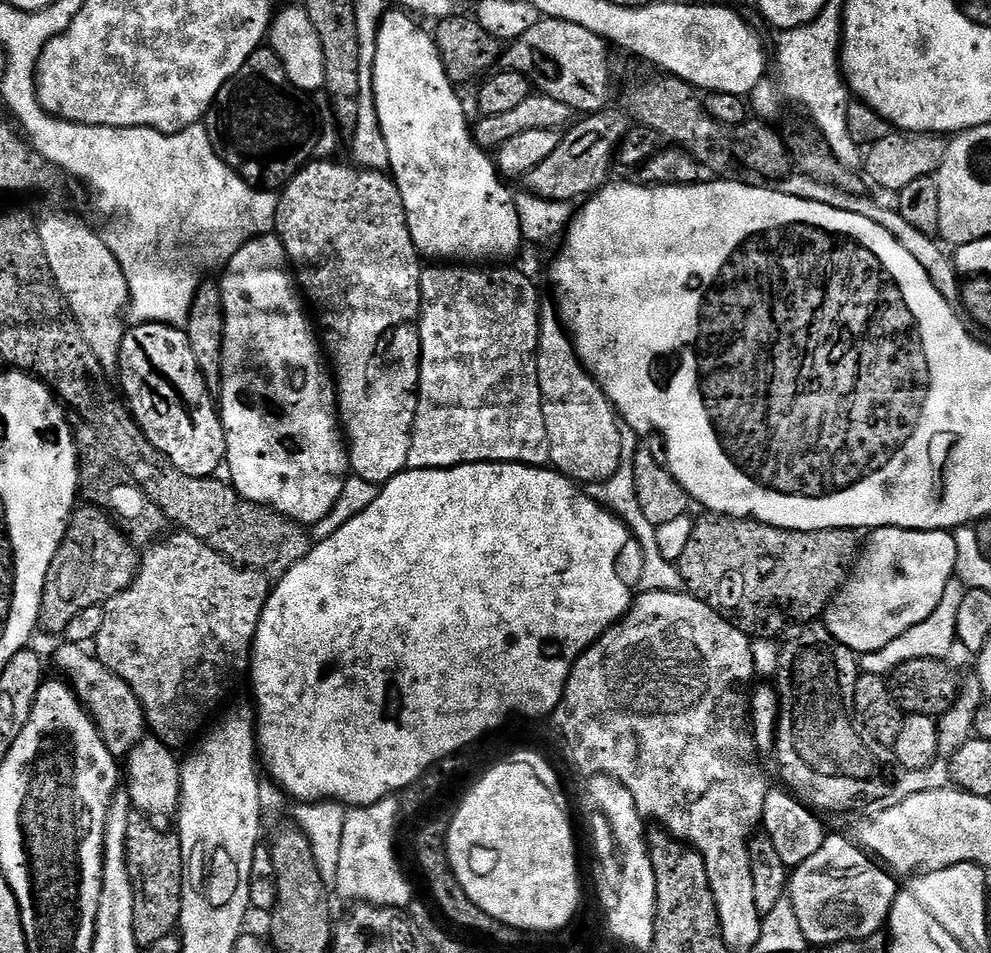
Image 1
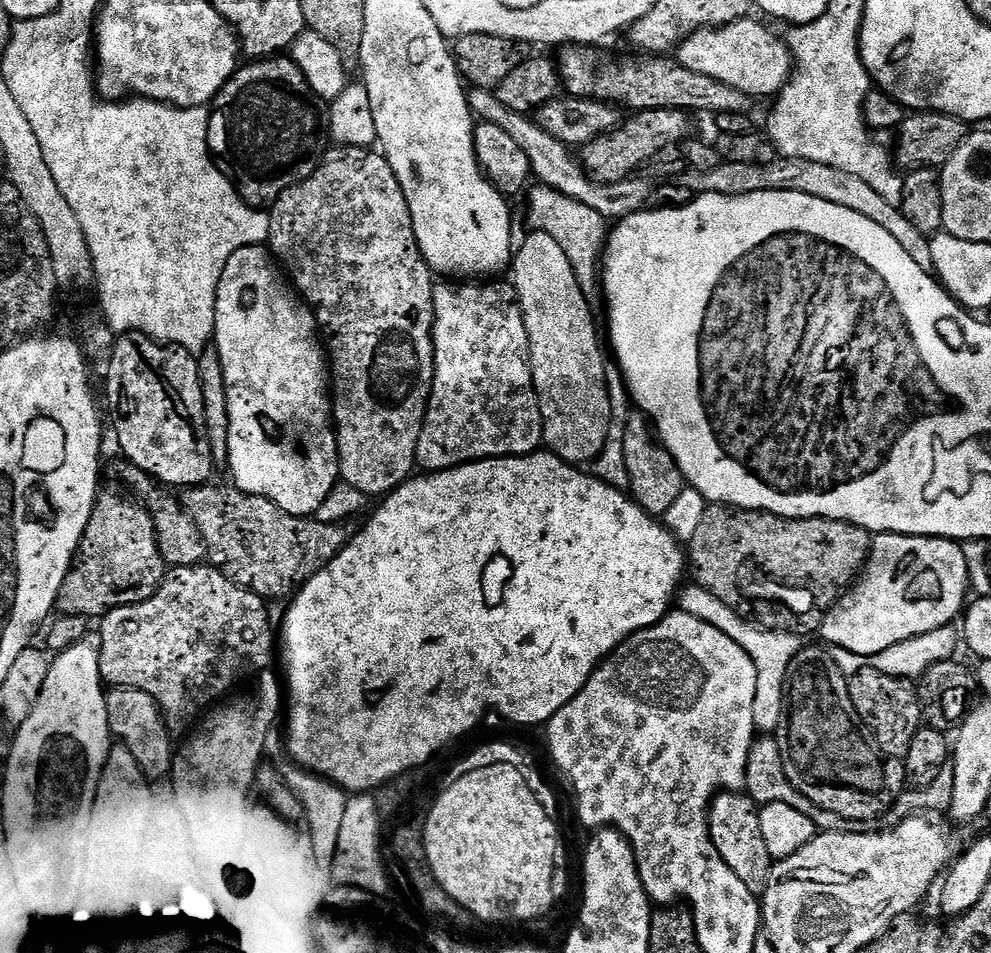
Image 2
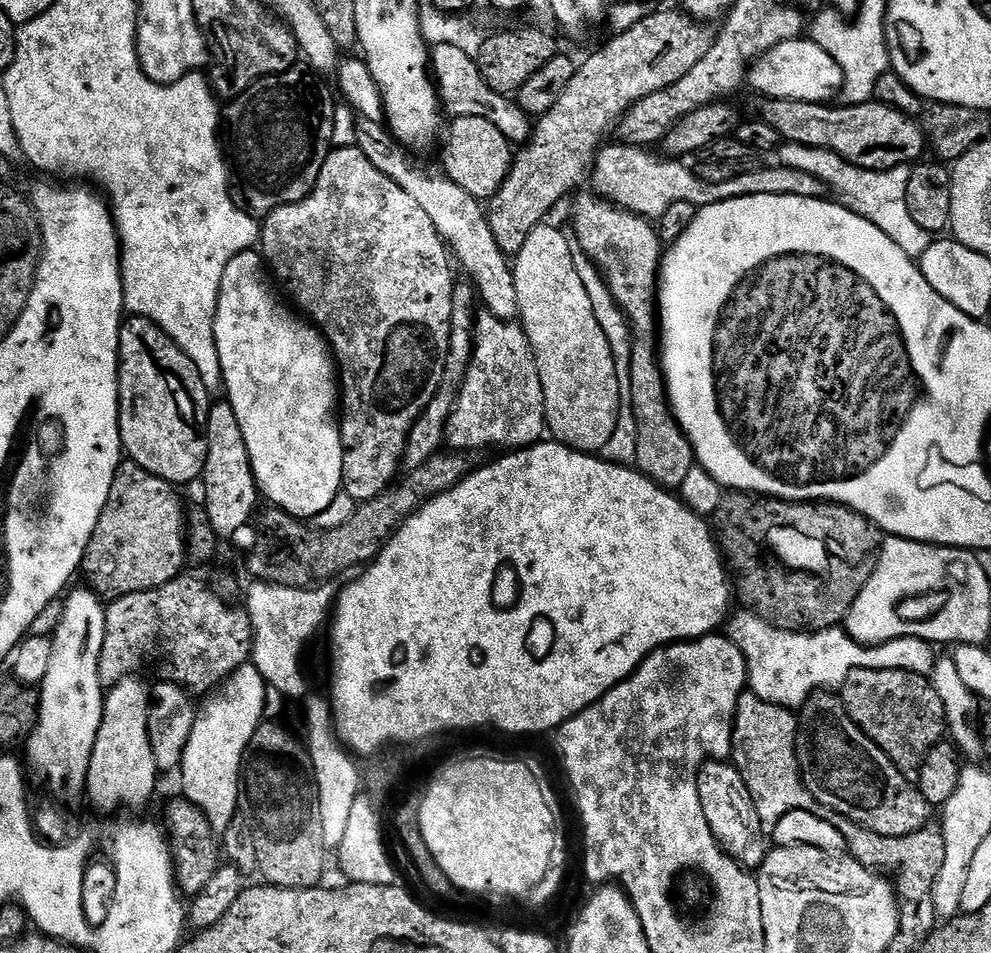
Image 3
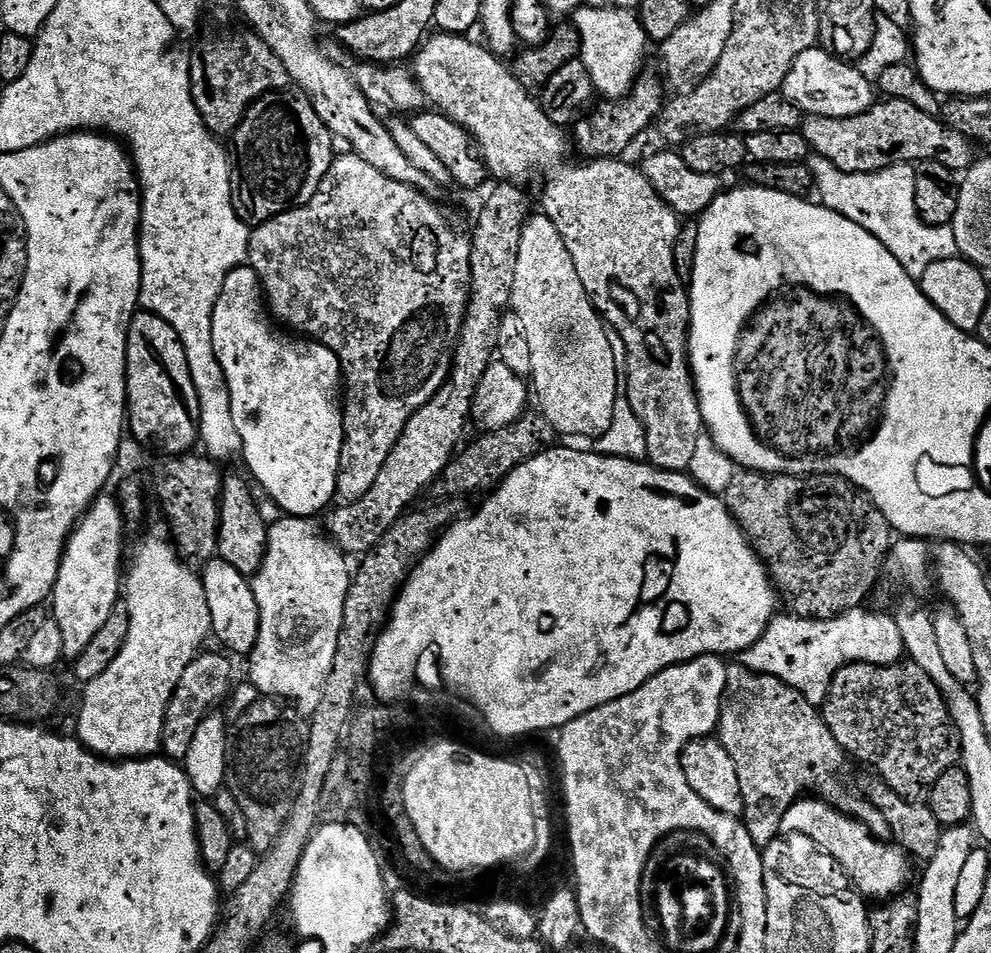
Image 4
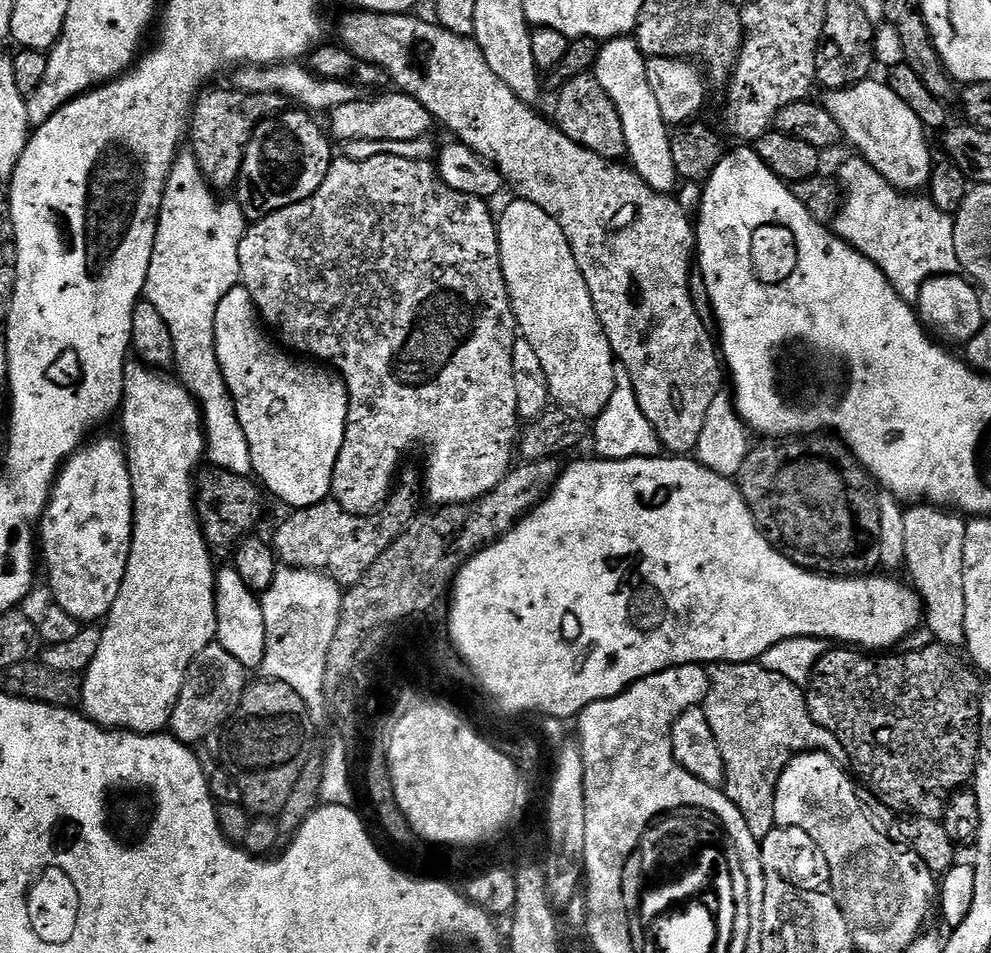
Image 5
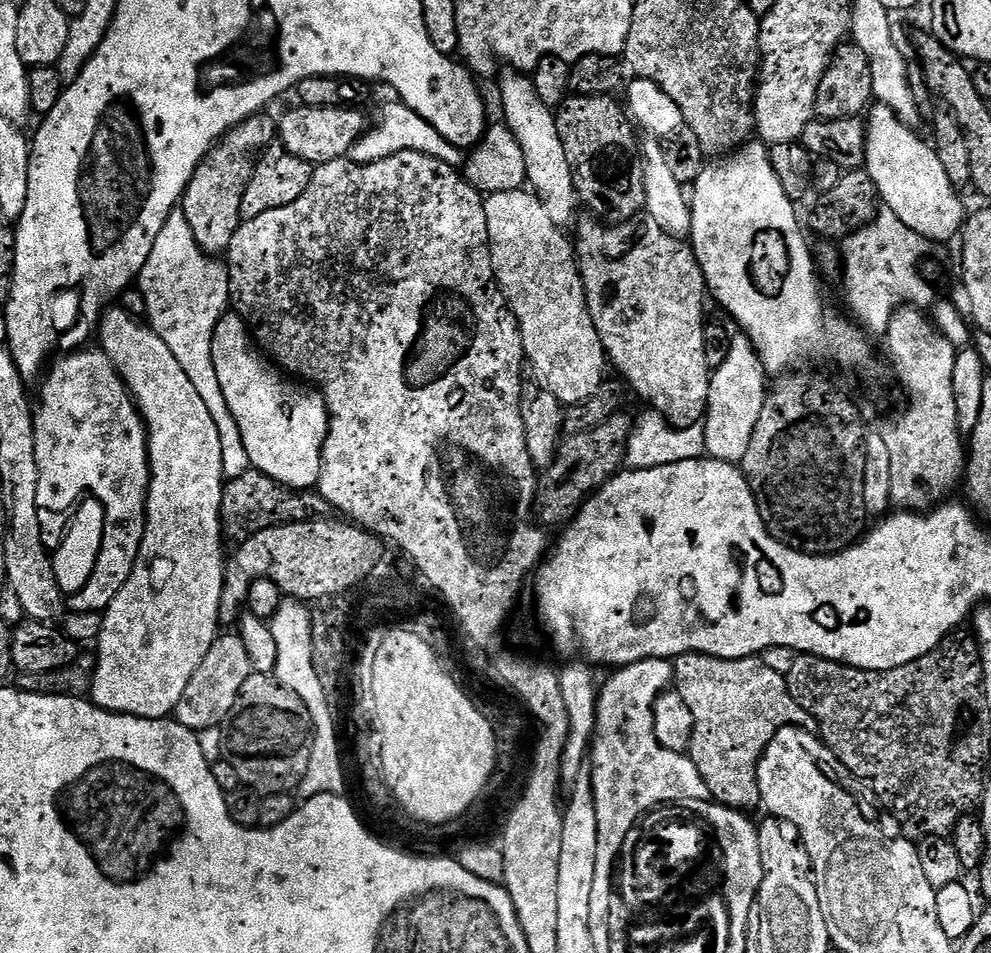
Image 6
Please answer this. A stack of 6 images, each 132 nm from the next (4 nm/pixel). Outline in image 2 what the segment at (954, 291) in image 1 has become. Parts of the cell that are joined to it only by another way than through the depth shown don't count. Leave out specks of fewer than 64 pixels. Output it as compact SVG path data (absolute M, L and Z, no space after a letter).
M802 158L769 159L767 162L752 164L747 160L721 162L714 171L703 173L702 186L704 192L717 192L727 196L742 194L758 194L759 192L793 192L794 194L810 194L810 198L822 198L822 202L834 202L834 206L846 206L846 210L854 210L854 214L862 214L862 218L870 218L870 222L878 222L886 234L894 234L894 239L918 262L918 266L932 268L931 239L919 232L910 218L906 218L895 204L886 202L882 194L878 194L862 182L854 174L846 174L842 170L834 170L834 166L822 166L822 162L806 162Z

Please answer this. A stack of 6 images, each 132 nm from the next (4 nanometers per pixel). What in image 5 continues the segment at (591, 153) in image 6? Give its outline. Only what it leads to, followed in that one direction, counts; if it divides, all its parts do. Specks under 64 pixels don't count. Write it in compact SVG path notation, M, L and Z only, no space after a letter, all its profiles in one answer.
M576 74L563 81L559 87L560 93L556 96L556 116L554 115L556 127L566 134L566 138L578 142L578 146L582 146L599 156L605 156L610 161L619 161L625 155L626 148L622 119L619 118L618 110L609 94L602 90L602 86L598 84L595 76L592 74Z

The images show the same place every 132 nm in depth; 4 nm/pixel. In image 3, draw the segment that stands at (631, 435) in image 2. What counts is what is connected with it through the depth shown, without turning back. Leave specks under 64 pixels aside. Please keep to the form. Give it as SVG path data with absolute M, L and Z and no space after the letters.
M599 195L584 196L576 204L575 243L600 269L614 302L628 318L632 332L629 362L630 393L638 430L635 467L660 488L679 490L696 464L692 443L686 438L668 403L664 375L658 365L658 281L662 243L657 225L647 216L625 212Z

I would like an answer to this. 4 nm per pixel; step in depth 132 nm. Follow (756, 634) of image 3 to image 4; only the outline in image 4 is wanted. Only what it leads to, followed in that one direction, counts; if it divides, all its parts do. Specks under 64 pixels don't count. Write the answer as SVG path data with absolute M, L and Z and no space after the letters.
M861 606L833 620L804 620L801 616L777 614L766 626L762 638L739 653L739 663L758 674L778 678L786 686L794 686L811 704L823 705L839 668L848 664L899 664L905 659L895 615L866 609Z

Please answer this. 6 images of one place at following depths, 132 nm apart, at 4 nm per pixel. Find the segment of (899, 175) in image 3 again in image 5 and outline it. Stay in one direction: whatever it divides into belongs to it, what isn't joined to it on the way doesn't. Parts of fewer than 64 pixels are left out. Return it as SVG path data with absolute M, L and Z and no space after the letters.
M855 158L856 160L848 160L840 168L840 178L838 177L838 184L842 189L843 204L840 205L840 211L834 219L834 231L840 239L846 243L851 244L857 252L861 252L866 258L870 258L870 262L874 262L884 272L885 278L892 283L894 290L903 300L909 302L916 302L919 298L920 291L923 284L934 279L936 276L954 276L961 271L960 263L958 262L958 254L954 254L954 220L951 215L943 212L938 206L932 204L928 198L923 200L916 200L920 198L913 198L911 195L905 194L896 188L890 182L886 182L886 178L882 178L882 174L878 174L878 170L874 170L874 166L867 164L862 158Z

